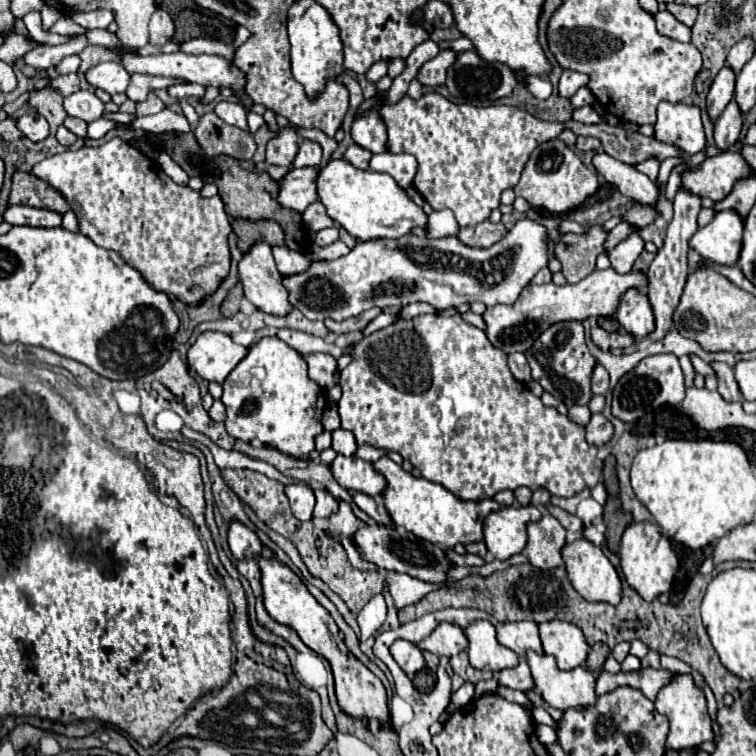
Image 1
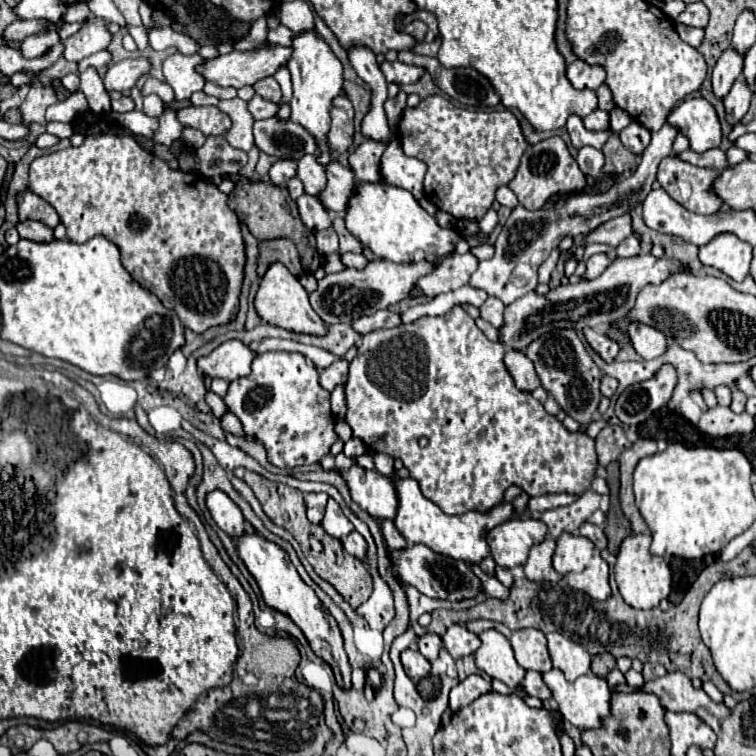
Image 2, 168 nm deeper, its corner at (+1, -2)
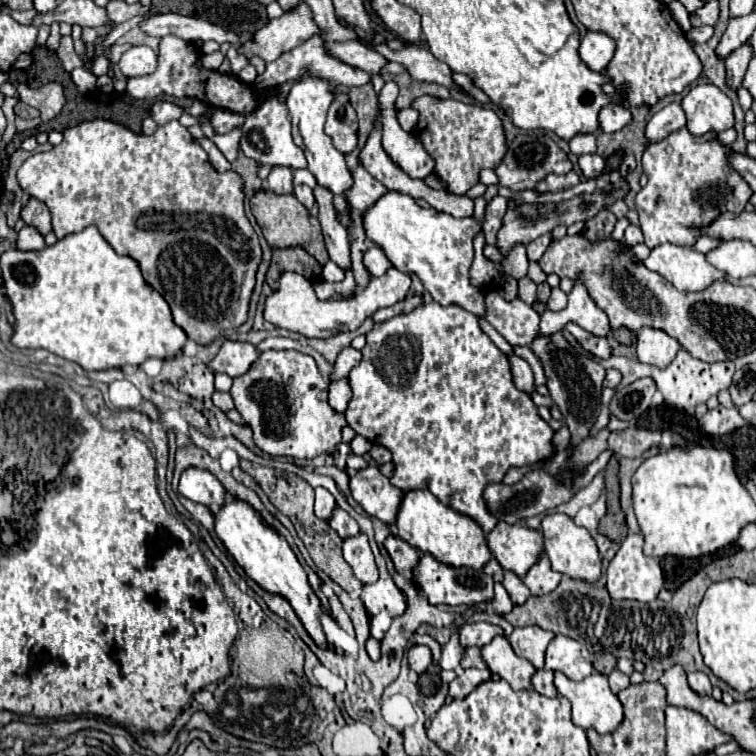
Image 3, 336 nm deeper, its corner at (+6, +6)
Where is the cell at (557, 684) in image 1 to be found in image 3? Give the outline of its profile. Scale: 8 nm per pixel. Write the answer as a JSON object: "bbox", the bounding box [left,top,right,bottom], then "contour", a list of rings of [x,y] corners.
{"bbox":[553,672,623,734],"contour":[[[555,672],[555,680],[553,682],[555,682],[557,692],[571,702],[571,718],[573,718],[575,726],[581,726],[583,730],[595,728],[599,734],[607,734],[607,732],[613,732],[621,724],[621,720],[623,720],[623,706],[617,700],[617,696],[609,690],[607,676],[593,672],[585,680],[575,682],[575,680],[569,680],[561,672]]]}

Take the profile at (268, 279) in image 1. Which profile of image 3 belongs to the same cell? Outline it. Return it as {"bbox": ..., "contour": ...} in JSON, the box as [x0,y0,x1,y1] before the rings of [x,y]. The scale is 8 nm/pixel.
{"bbox":[263,268,411,338],"contour":[[[389,268],[383,276],[373,278],[363,292],[353,296],[351,300],[325,300],[321,302],[313,286],[307,278],[301,274],[285,272],[279,278],[279,288],[265,298],[265,308],[263,308],[263,318],[279,328],[303,334],[307,338],[329,338],[337,332],[343,330],[355,330],[361,326],[365,318],[369,318],[375,310],[393,306],[395,302],[401,302],[411,294],[411,276],[405,272],[399,272],[397,268]]]}

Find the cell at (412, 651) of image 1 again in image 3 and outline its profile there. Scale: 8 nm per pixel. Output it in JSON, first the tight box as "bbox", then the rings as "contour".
{"bbox":[407,646,431,674],"contour":[[[411,646],[407,652],[407,660],[409,660],[409,668],[415,670],[417,674],[425,672],[431,666],[431,650],[427,646]]]}

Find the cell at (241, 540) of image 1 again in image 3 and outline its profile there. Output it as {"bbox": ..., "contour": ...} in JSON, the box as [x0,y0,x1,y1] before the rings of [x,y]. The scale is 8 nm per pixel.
{"bbox":[179,468,227,510],"contour":[[[189,468],[181,474],[179,492],[185,498],[203,504],[211,510],[225,506],[225,496],[227,496],[221,482],[209,470],[199,470],[199,468]]]}

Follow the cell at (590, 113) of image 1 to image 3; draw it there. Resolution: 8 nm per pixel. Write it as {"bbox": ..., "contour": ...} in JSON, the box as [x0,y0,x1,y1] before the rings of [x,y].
{"bbox":[599,104,631,132],"contour":[[[617,104],[603,106],[601,114],[599,114],[601,132],[617,132],[623,126],[627,126],[629,120],[631,120],[631,112],[625,110],[623,106],[617,106]]]}

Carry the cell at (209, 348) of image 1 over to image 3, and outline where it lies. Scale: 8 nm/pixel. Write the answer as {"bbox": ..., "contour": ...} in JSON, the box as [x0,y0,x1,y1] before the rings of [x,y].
{"bbox":[207,340,259,378],"contour":[[[225,340],[217,352],[217,356],[207,364],[209,370],[213,372],[225,372],[231,378],[241,376],[249,370],[249,366],[257,360],[259,352],[253,344],[249,342],[233,342]]]}

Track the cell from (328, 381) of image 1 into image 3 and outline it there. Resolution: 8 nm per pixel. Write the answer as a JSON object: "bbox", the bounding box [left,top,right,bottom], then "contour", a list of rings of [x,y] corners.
{"bbox":[333,346,361,378],"contour":[[[351,346],[343,348],[343,350],[339,352],[335,364],[333,364],[333,374],[335,374],[337,378],[347,378],[347,376],[349,376],[349,370],[351,370],[353,366],[357,366],[359,360],[361,360],[361,352],[359,352],[359,350],[355,350],[355,348],[351,348]]]}

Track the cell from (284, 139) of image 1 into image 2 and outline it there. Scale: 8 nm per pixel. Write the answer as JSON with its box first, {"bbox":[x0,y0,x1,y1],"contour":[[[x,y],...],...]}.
{"bbox":[270,162,296,186],"contour":[[[276,162],[270,168],[270,182],[274,186],[284,186],[294,176],[296,176],[296,162]]]}

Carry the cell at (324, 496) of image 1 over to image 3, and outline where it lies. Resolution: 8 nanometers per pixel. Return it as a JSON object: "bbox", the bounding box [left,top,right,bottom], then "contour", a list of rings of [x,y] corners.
{"bbox":[327,506,359,538],"contour":[[[339,506],[333,508],[333,514],[331,514],[331,518],[329,518],[327,522],[329,522],[329,526],[331,526],[341,538],[349,538],[349,536],[359,534],[357,522],[355,522],[345,510],[341,510]]]}

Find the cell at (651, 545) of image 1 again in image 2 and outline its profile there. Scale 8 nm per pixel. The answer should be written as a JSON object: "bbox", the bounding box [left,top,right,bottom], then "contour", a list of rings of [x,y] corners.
{"bbox":[614,534,672,610],"contour":[[[632,534],[628,536],[618,552],[618,562],[614,566],[614,578],[618,584],[618,590],[624,598],[624,602],[632,608],[640,608],[640,610],[648,610],[660,604],[660,600],[664,600],[670,594],[670,582],[672,582],[672,572],[670,566],[664,562],[664,558],[660,556],[652,556],[648,552],[650,548],[650,534]]]}

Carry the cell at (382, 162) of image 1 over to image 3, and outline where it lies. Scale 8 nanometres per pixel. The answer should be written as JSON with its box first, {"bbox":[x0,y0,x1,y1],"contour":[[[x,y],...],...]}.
{"bbox":[383,112,433,178],"contour":[[[383,112],[383,148],[389,158],[405,172],[409,178],[427,178],[433,174],[433,158],[421,146],[421,142],[405,132],[397,120],[395,112]]]}

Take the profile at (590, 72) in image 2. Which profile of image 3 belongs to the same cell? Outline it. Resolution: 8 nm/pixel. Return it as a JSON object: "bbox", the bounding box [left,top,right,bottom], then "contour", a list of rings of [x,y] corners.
{"bbox":[579,32,615,72],"contour":[[[587,32],[585,38],[581,38],[579,56],[593,72],[601,72],[609,60],[615,54],[615,42],[601,32]]]}

